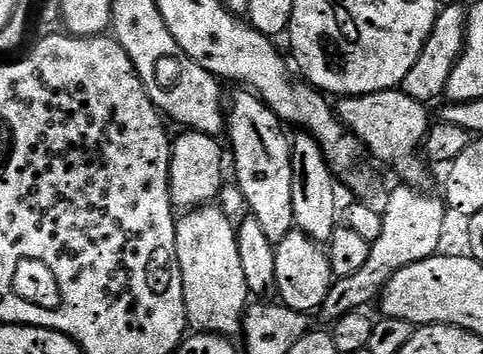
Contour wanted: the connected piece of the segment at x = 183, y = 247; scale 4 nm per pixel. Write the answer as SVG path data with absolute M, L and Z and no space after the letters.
M203 205L185 213L177 221L176 255L182 272L189 323L206 334L239 335L241 319L250 305L250 291L246 276L242 276L236 226L224 215L219 205Z

